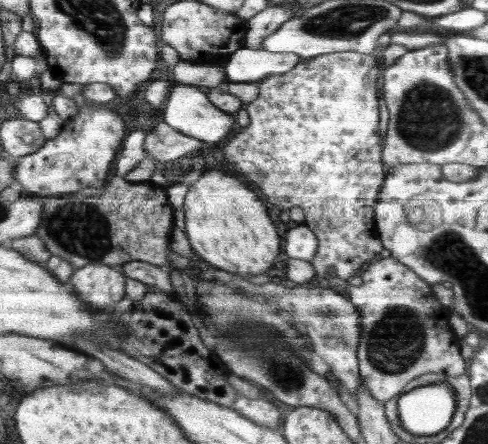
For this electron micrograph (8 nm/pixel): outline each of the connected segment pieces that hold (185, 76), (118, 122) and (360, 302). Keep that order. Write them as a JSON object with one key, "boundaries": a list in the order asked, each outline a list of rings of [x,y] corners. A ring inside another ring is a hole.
{"boundaries":[[[[180,59],[170,69],[176,82],[199,89],[216,88],[220,83],[227,82],[224,68],[214,62],[192,62]]],[[[85,104],[76,117],[65,120],[60,135],[46,140],[33,154],[20,157],[13,167],[14,181],[23,186],[26,194],[37,197],[58,197],[58,194],[77,193],[87,186],[94,188],[106,184],[106,174],[110,164],[126,136],[124,120],[108,108],[92,108]],[[92,156],[112,156],[112,158],[92,158]]],[[[392,256],[377,258],[358,276],[362,284],[347,288],[349,296],[346,297],[352,302],[357,314],[360,314],[362,329],[356,356],[359,374],[374,399],[385,403],[400,393],[408,382],[426,372],[446,372],[446,376],[460,376],[468,372],[468,361],[460,353],[461,340],[448,323],[452,310],[436,298],[430,284]]]]}

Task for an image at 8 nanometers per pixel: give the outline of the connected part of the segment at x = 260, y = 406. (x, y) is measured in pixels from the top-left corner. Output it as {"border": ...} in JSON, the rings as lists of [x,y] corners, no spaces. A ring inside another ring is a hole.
{"border":[[[238,396],[234,400],[232,408],[241,416],[256,422],[258,426],[278,428],[278,424],[280,424],[280,410],[266,400],[260,400],[260,398],[252,400],[246,396]]]}

